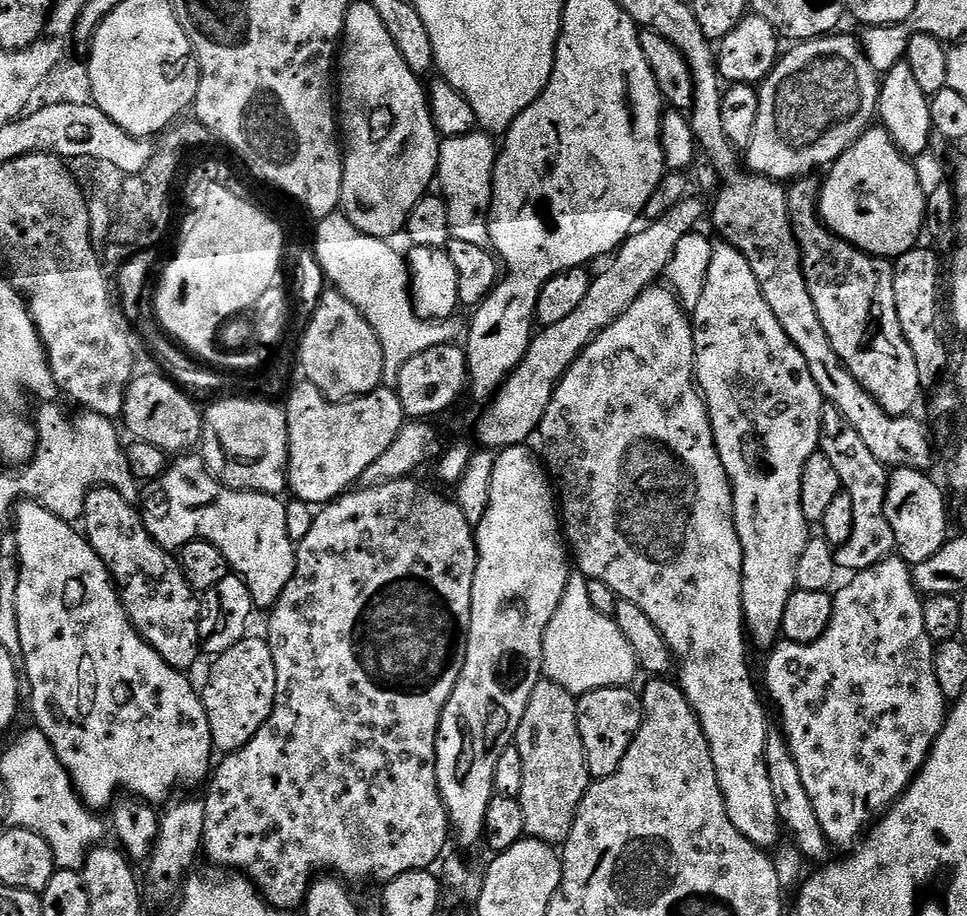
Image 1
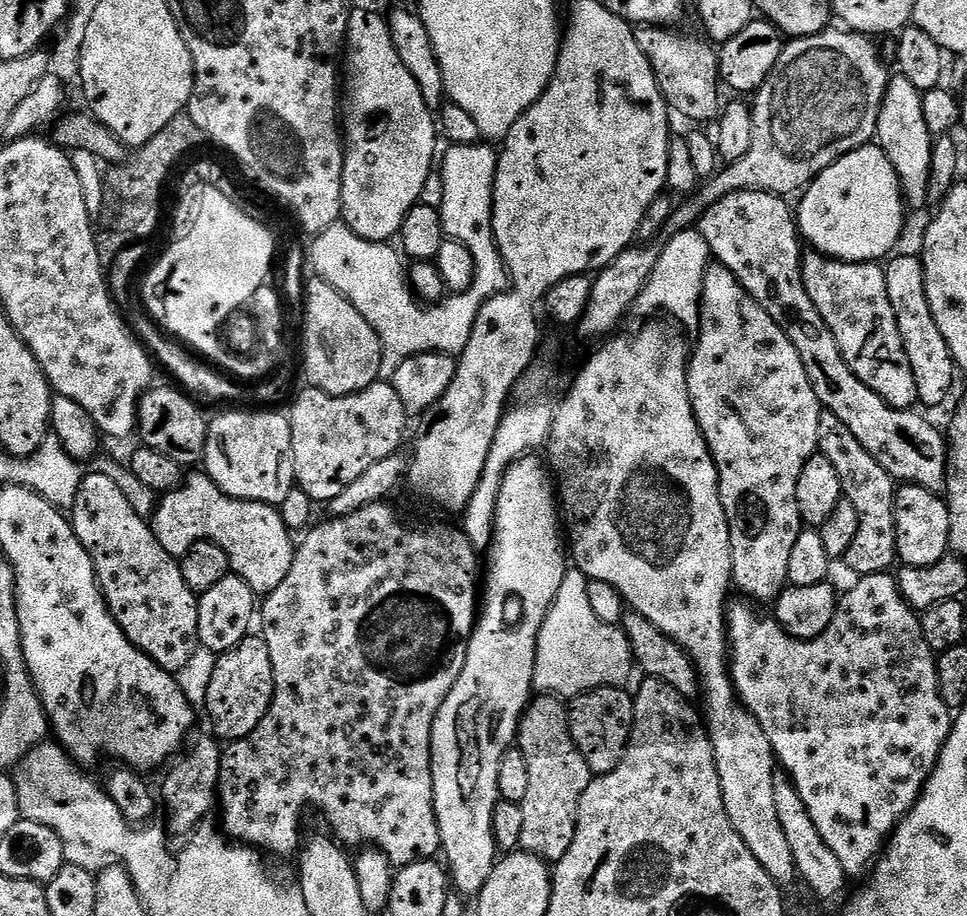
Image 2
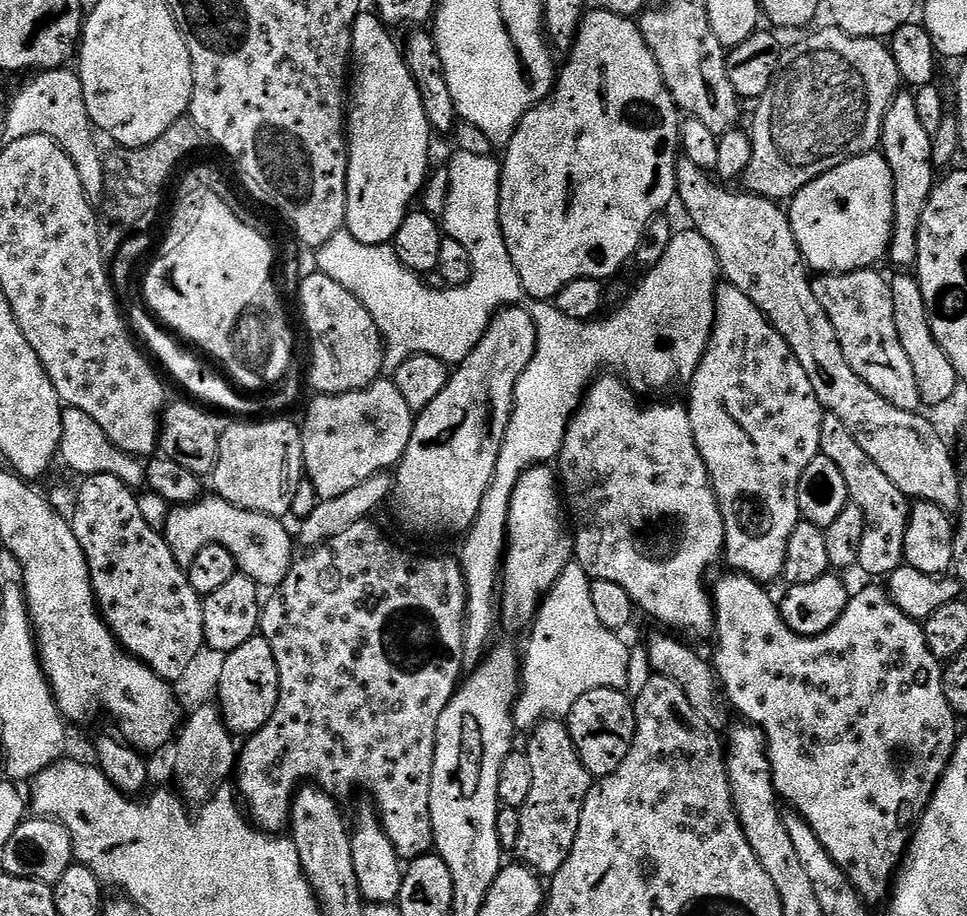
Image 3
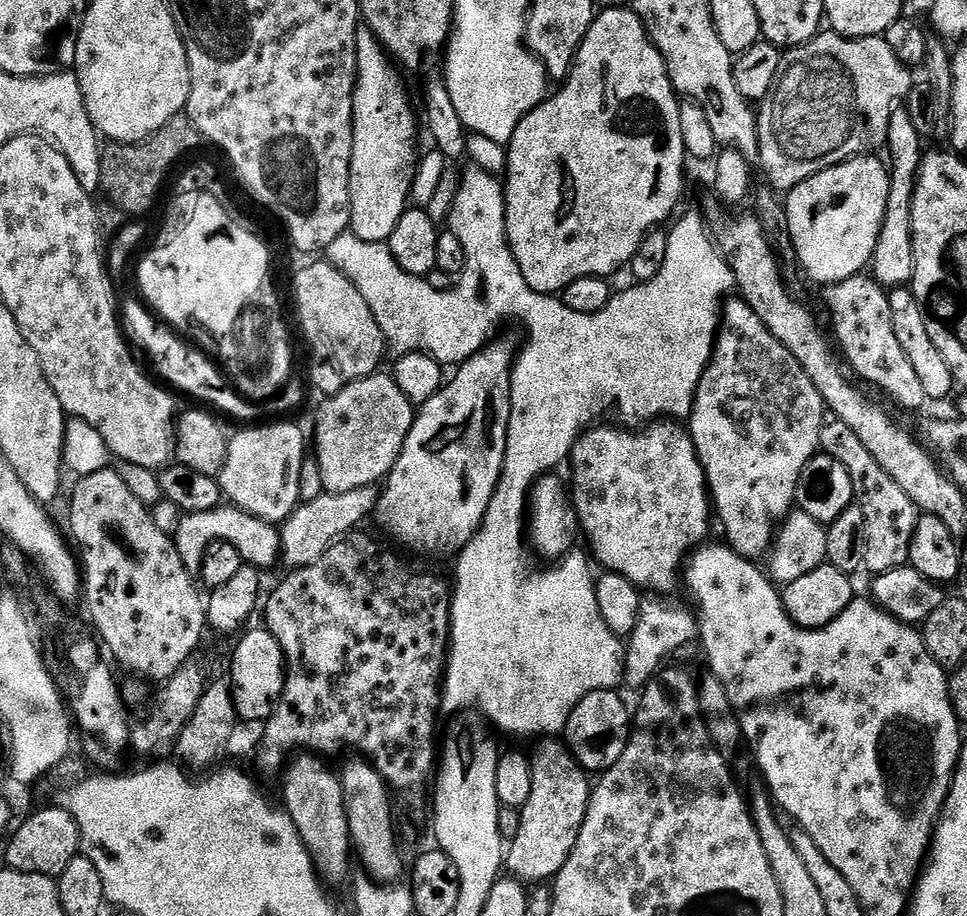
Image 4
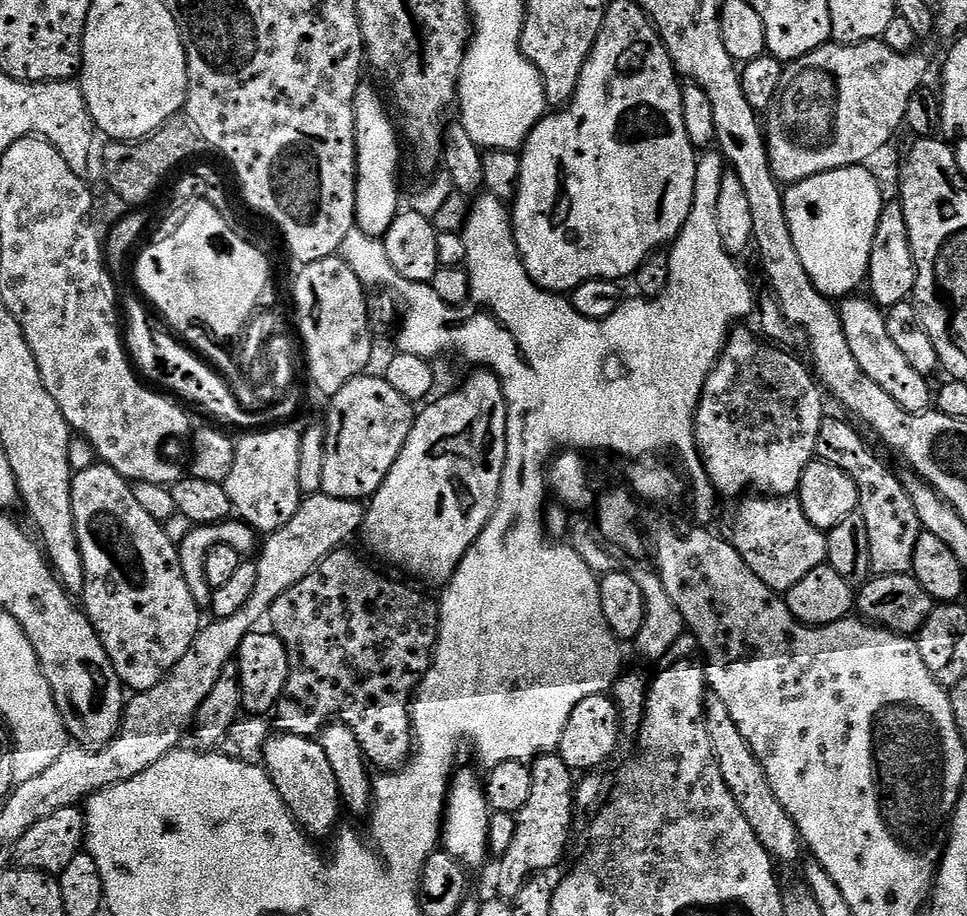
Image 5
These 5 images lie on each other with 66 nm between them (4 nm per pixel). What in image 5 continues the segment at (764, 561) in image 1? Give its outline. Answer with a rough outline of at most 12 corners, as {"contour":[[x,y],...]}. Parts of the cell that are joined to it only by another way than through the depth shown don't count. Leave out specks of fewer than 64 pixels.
{"contour":[[736,326],[696,407],[721,497],[790,496],[826,396]]}

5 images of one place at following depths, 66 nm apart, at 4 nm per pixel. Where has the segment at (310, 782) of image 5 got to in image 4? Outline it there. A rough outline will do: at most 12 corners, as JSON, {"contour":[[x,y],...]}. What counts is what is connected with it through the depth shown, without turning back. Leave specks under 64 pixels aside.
{"contour":[[316,754],[283,769],[282,807],[317,876],[347,878],[342,782]]}

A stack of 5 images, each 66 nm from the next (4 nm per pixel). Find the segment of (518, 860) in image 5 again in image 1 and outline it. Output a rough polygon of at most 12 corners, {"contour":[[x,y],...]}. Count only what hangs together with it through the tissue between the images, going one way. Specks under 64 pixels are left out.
{"contour":[[542,678],[514,741],[525,833],[568,839],[589,785],[576,701]]}

